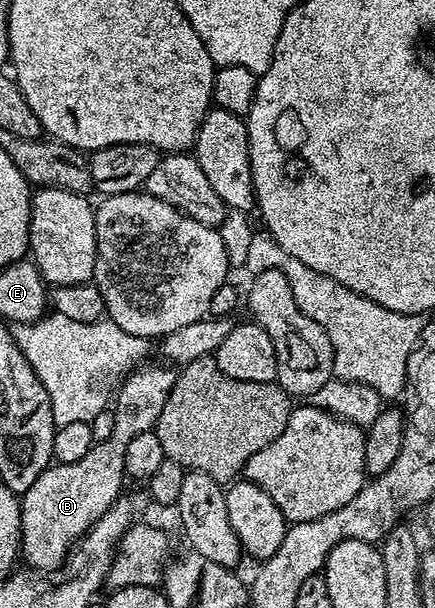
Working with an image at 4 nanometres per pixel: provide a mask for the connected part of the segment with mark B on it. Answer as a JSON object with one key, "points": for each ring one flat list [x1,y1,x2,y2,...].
{"points":[[140,366,122,380,113,399,113,433,109,433,105,441,91,447,81,461,46,467,41,477,22,492,19,504,23,534,21,555,24,560,27,558,28,568,47,573,51,571,50,567,62,567,79,540,124,494,125,445,140,433,154,431,161,409,165,409,165,401,169,401,169,393,175,384,176,368,162,366]]}

